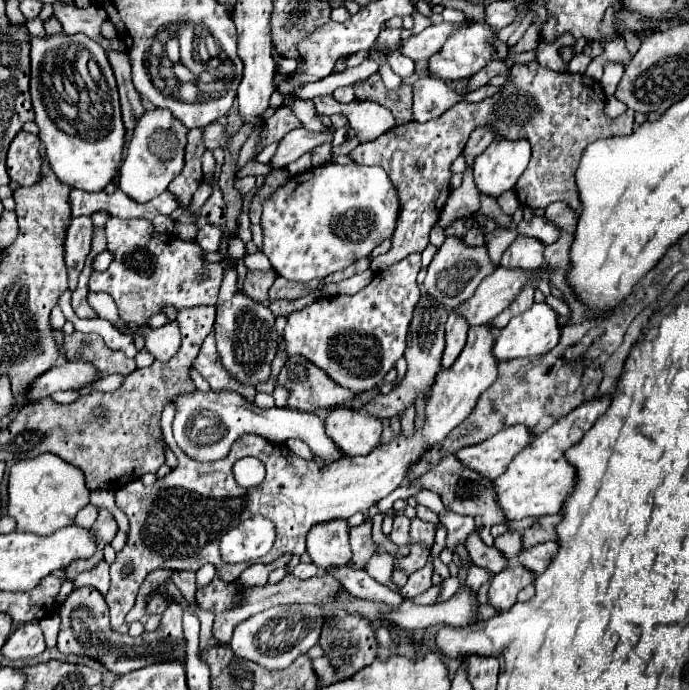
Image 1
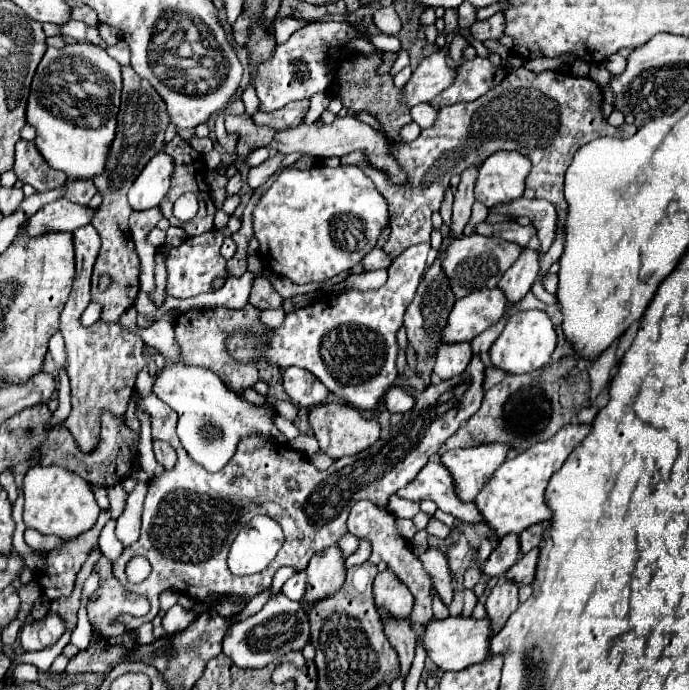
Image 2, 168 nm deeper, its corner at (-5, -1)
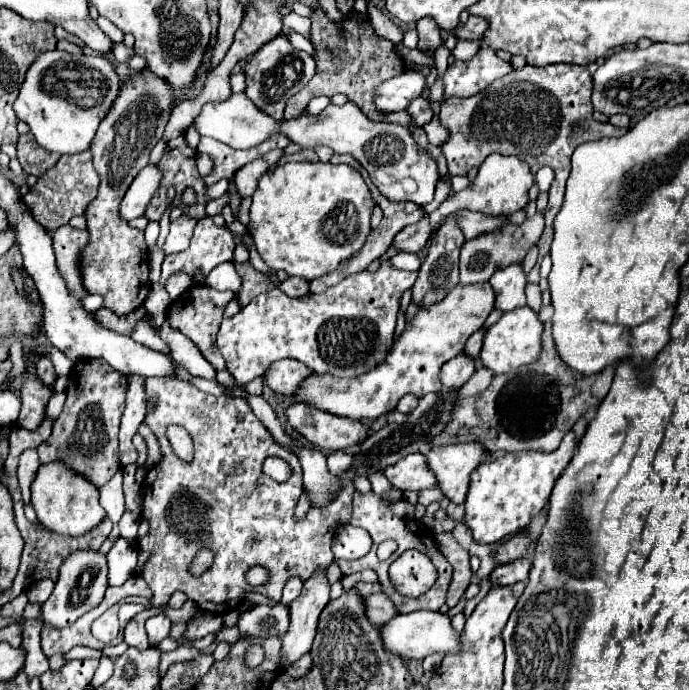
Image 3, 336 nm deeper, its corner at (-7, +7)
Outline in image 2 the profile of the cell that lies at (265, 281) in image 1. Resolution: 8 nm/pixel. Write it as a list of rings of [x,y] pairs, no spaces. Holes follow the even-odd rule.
[[[257,276],[253,282],[251,296],[249,296],[249,304],[259,310],[267,310],[267,308],[279,308],[283,304],[283,300],[265,276]]]

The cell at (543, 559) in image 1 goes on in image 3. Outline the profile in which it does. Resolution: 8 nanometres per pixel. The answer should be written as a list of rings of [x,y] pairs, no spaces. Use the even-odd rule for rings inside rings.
[[[519,558],[517,562],[509,562],[505,566],[497,566],[491,574],[491,582],[499,586],[511,586],[519,580],[527,582],[529,580],[529,568],[531,560],[529,558]]]

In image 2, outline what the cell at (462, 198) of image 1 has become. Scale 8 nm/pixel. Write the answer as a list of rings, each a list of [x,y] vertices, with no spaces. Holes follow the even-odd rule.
[[[519,198],[519,200],[511,202],[509,206],[497,206],[491,212],[511,214],[511,216],[527,216],[531,220],[531,224],[535,226],[537,238],[541,242],[539,252],[537,252],[539,256],[543,256],[547,252],[547,248],[551,246],[551,242],[555,238],[555,208],[547,200]]]

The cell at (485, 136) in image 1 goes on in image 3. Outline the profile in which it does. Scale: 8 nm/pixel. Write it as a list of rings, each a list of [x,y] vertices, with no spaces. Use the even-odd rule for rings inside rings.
[[[449,216],[443,222],[443,226],[433,234],[433,242],[429,246],[427,258],[419,268],[419,276],[413,284],[413,296],[411,296],[413,304],[417,304],[419,308],[433,306],[433,304],[441,302],[441,298],[445,298],[445,294],[449,294],[449,290],[453,286],[459,284],[459,266],[457,266],[457,262],[459,262],[459,250],[461,250],[463,242],[465,242],[465,236],[461,234],[461,228],[457,226],[457,218]]]

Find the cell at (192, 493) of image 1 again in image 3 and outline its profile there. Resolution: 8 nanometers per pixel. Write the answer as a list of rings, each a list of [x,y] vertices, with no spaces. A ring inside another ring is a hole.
[[[147,378],[143,382],[143,390],[145,390],[145,398],[147,398],[147,414],[145,414],[143,422],[157,436],[157,440],[161,444],[163,460],[147,472],[145,482],[143,482],[143,488],[145,488],[145,492],[143,492],[143,510],[141,510],[139,534],[137,534],[137,540],[135,540],[137,546],[139,546],[137,548],[139,562],[137,562],[135,574],[141,574],[141,578],[145,578],[145,582],[153,590],[153,600],[145,602],[147,608],[163,606],[175,590],[181,590],[189,596],[189,600],[193,600],[199,606],[199,610],[207,610],[207,612],[213,612],[213,614],[225,614],[229,610],[235,610],[243,602],[243,594],[251,592],[251,590],[255,590],[259,594],[265,594],[271,600],[279,600],[287,578],[299,576],[299,578],[307,580],[317,566],[327,568],[333,562],[333,552],[331,552],[333,536],[335,536],[337,528],[349,524],[349,518],[351,518],[351,502],[353,502],[353,494],[355,494],[353,480],[357,476],[367,478],[369,474],[383,474],[387,466],[393,466],[395,462],[399,462],[407,454],[429,450],[429,442],[437,434],[441,434],[441,430],[447,426],[447,422],[451,418],[453,398],[459,396],[459,390],[439,392],[439,394],[435,394],[437,396],[435,400],[433,400],[433,394],[425,394],[419,400],[419,406],[413,412],[409,412],[405,424],[387,424],[385,428],[381,428],[379,432],[375,432],[367,440],[363,440],[359,444],[359,448],[369,448],[369,450],[361,450],[359,454],[355,454],[357,460],[351,464],[351,468],[345,470],[343,474],[339,474],[341,490],[337,494],[337,500],[333,500],[331,504],[327,504],[323,508],[313,508],[311,506],[307,516],[303,520],[297,520],[295,518],[295,506],[297,506],[297,500],[303,492],[301,464],[299,464],[299,460],[293,452],[289,452],[281,444],[275,444],[269,430],[257,420],[251,406],[243,398],[213,396],[213,394],[205,394],[205,392],[197,390],[189,382],[161,380],[161,378]],[[153,396],[157,396],[155,406],[151,406]],[[173,424],[193,428],[195,456],[193,456],[191,462],[181,462],[181,458],[177,458],[173,454],[173,448],[169,446],[169,440],[165,438],[165,430]],[[267,456],[279,456],[285,462],[289,462],[293,466],[293,476],[283,484],[271,480],[263,472],[263,460]],[[179,492],[185,494],[185,498],[189,498],[187,492],[189,494],[193,492],[193,494],[197,494],[197,498],[201,498],[203,506],[207,508],[203,520],[179,520],[173,514],[171,502],[179,496]],[[167,518],[171,518],[171,520],[167,520]],[[219,530],[223,530],[223,532],[219,532]],[[253,538],[255,538],[255,542],[253,542]],[[205,548],[215,554],[215,560],[209,566],[209,570],[195,576],[195,574],[191,574],[191,562],[195,560],[197,552],[205,550]],[[257,564],[269,570],[269,582],[261,584],[261,586],[251,586],[245,580],[245,574],[249,572],[249,568],[253,568]]]

